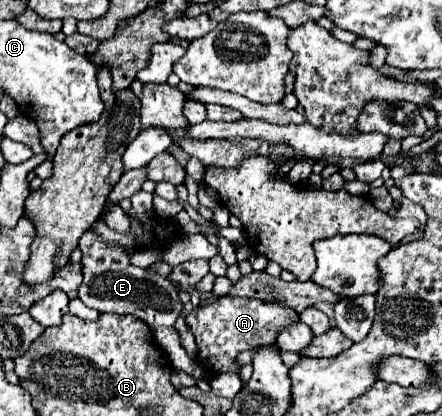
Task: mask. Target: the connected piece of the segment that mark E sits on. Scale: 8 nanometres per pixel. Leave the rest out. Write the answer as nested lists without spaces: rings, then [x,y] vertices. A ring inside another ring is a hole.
[[[87,230],[81,240],[79,240],[79,250],[83,254],[81,266],[83,266],[83,282],[79,286],[79,298],[85,302],[85,306],[95,308],[99,312],[115,312],[115,314],[133,314],[139,320],[143,320],[157,344],[163,348],[167,360],[187,372],[193,378],[205,378],[205,372],[187,356],[187,352],[181,348],[179,334],[175,332],[173,324],[179,318],[183,304],[179,300],[177,288],[163,276],[157,274],[147,274],[143,268],[135,268],[129,262],[127,252],[121,246],[107,246],[105,242],[101,244],[101,238],[93,230]]]

